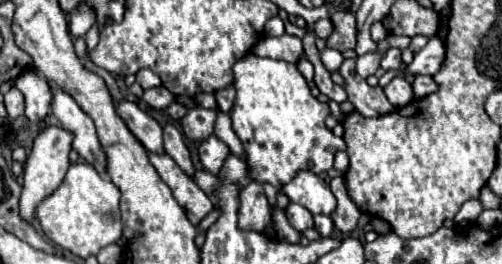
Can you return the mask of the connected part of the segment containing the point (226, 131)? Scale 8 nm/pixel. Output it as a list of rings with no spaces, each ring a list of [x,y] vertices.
[[[220,111],[220,127],[214,131],[214,135],[216,135],[218,139],[222,139],[222,141],[230,147],[230,151],[232,151],[234,155],[246,159],[244,149],[242,149],[242,143],[240,143],[240,139],[236,137],[236,133],[232,131],[232,121],[230,121],[230,115],[228,115],[228,113],[222,113],[222,111]]]

